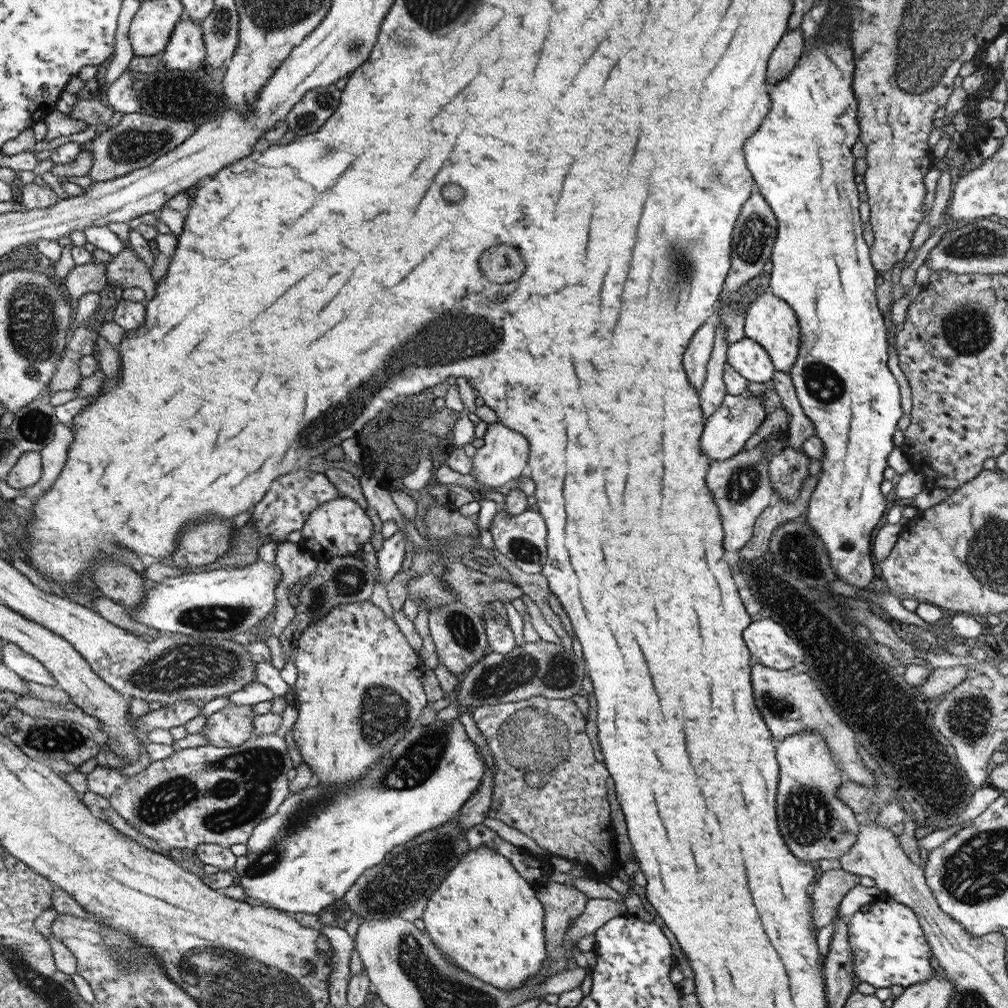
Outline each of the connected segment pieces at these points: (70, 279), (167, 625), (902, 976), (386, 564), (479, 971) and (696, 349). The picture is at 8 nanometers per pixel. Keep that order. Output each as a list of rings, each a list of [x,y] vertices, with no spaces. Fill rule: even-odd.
[[[89,263],[75,266],[65,278],[70,300],[78,300],[83,294],[89,292],[98,293],[108,282],[106,272],[107,266],[102,266],[102,264]]]
[[[260,559],[247,566],[186,572],[157,583],[146,593],[140,607],[127,611],[134,622],[166,634],[234,637],[275,612],[276,587],[281,579],[280,566]]]
[[[894,899],[892,902],[876,900],[867,912],[855,912],[849,920],[849,941],[854,953],[854,972],[861,982],[868,982],[874,988],[890,988],[894,984],[908,988],[917,982],[928,980],[932,975],[930,958],[933,952],[927,943],[916,913],[905,904]]]
[[[398,531],[394,536],[387,538],[383,542],[383,548],[377,552],[377,570],[374,570],[375,582],[390,582],[394,575],[402,568],[407,548],[407,540],[402,531]]]
[[[478,847],[470,849],[461,856],[458,864],[454,866],[454,870],[446,876],[446,882],[442,882],[442,888],[438,888],[438,892],[434,892],[432,898],[430,898],[428,906],[425,908],[425,914],[422,915],[421,918],[433,944],[442,953],[454,959],[459,968],[464,969],[481,981],[485,981],[486,984],[494,985],[496,988],[501,988],[502,990],[510,990],[524,988],[530,980],[533,980],[533,976],[542,966],[543,960],[548,957],[546,952],[544,915],[542,903],[538,900],[535,889],[520,876],[512,866],[510,860],[490,847]]]
[[[717,316],[710,317],[695,333],[683,354],[683,367],[690,385],[700,391],[706,380],[707,364],[713,349]]]

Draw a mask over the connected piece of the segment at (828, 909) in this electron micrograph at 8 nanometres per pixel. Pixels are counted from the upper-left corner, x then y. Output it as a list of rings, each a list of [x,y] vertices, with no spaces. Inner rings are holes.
[[[841,870],[823,872],[820,880],[815,883],[812,894],[813,919],[815,931],[819,932],[828,926],[838,914],[839,904],[844,895],[859,884],[861,877]]]

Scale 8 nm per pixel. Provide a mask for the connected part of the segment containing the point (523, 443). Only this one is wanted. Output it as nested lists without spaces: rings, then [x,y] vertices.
[[[500,421],[488,424],[487,431],[483,437],[484,444],[478,448],[473,458],[472,475],[482,489],[475,495],[479,498],[485,492],[504,491],[511,485],[512,481],[520,478],[522,470],[527,466],[529,457],[529,444],[526,437],[514,429],[508,428]]]

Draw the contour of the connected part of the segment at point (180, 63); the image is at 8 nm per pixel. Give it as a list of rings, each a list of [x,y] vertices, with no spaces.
[[[184,16],[173,31],[161,64],[172,70],[198,70],[205,60],[205,39],[200,22]]]

